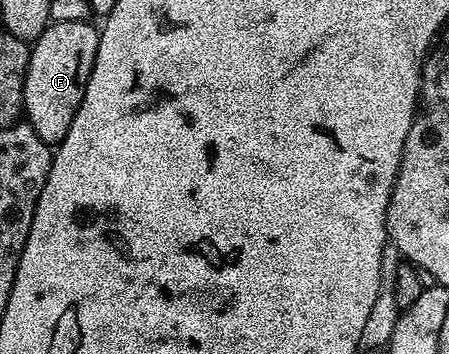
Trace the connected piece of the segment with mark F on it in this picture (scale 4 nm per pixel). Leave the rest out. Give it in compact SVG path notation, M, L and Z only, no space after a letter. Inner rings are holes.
M54 21L32 42L25 80L24 120L50 147L60 145L71 131L71 119L83 103L85 88L97 54L98 26L89 21L59 23Z

